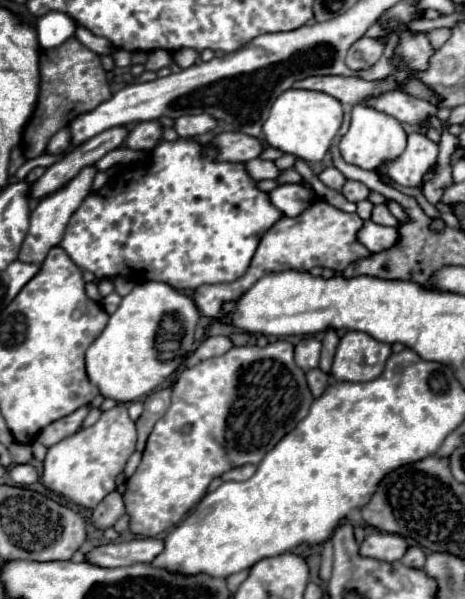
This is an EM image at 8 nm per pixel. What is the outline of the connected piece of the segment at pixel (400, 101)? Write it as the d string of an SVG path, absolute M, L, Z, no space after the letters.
M398 90L394 94L384 94L384 98L370 98L370 102L360 102L360 104L390 114L396 120L408 124L424 124L428 116L436 114L436 106L432 106L430 102L408 96Z

